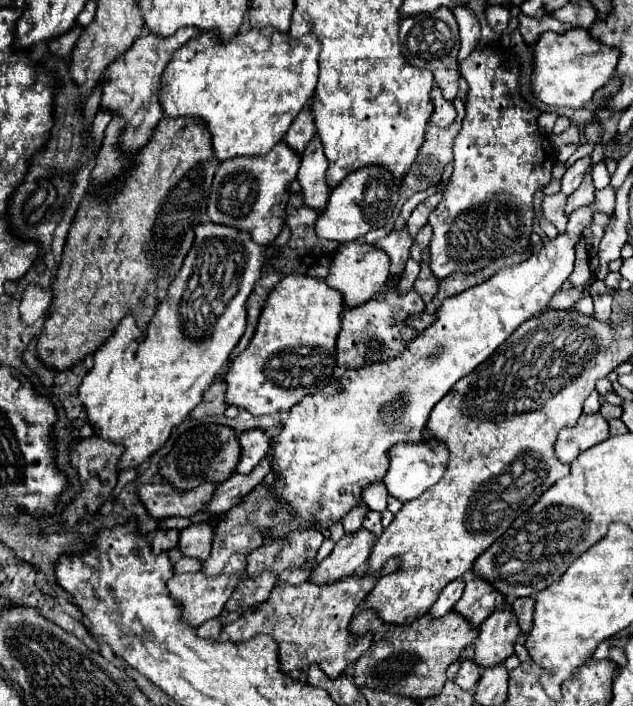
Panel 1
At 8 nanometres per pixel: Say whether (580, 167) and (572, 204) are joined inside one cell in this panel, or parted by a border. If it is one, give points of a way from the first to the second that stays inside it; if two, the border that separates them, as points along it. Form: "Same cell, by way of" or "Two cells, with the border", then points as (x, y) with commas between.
Two cells, with the border (568, 197), (579, 188), (583, 178), (586, 177), (586, 173), (591, 170)

